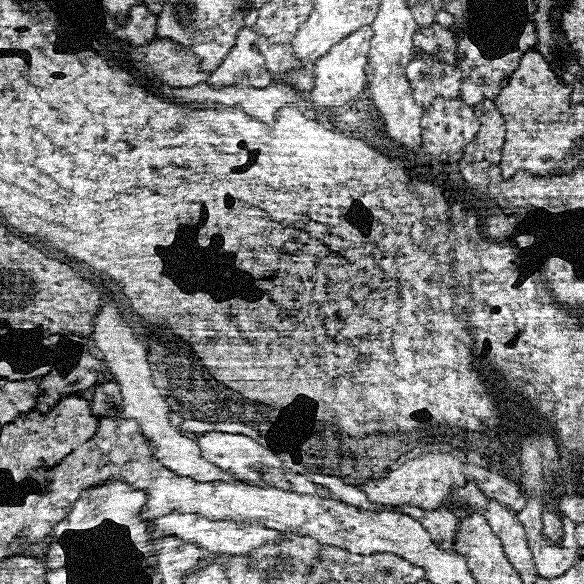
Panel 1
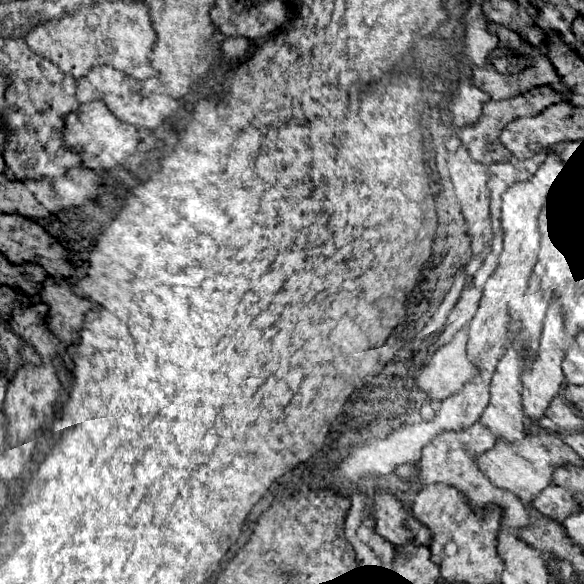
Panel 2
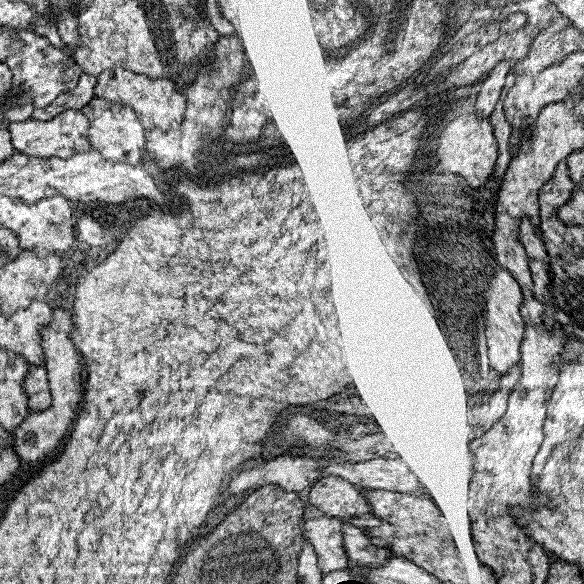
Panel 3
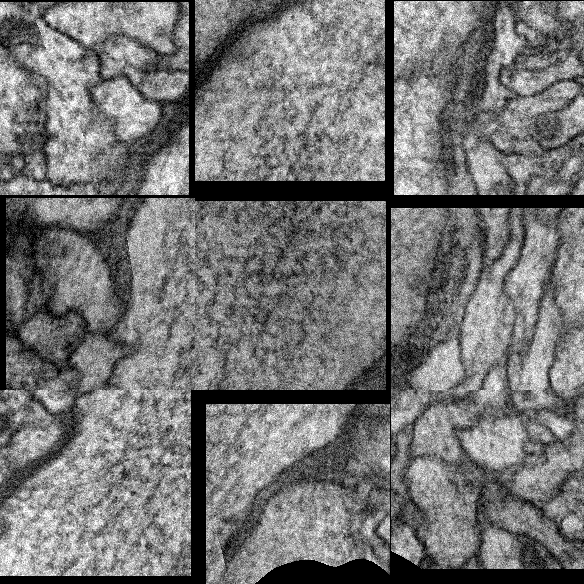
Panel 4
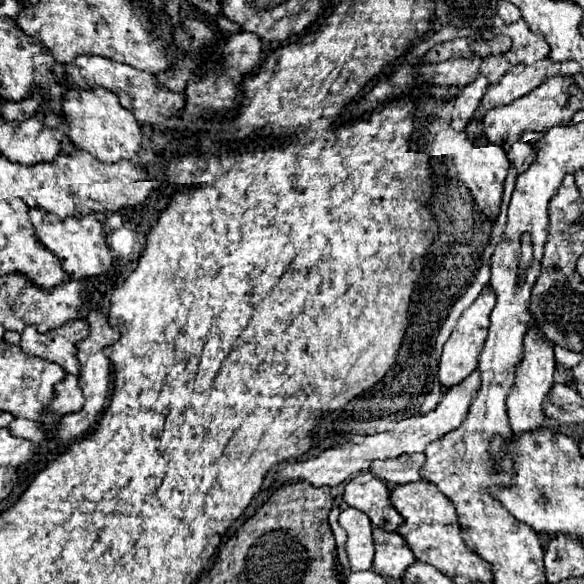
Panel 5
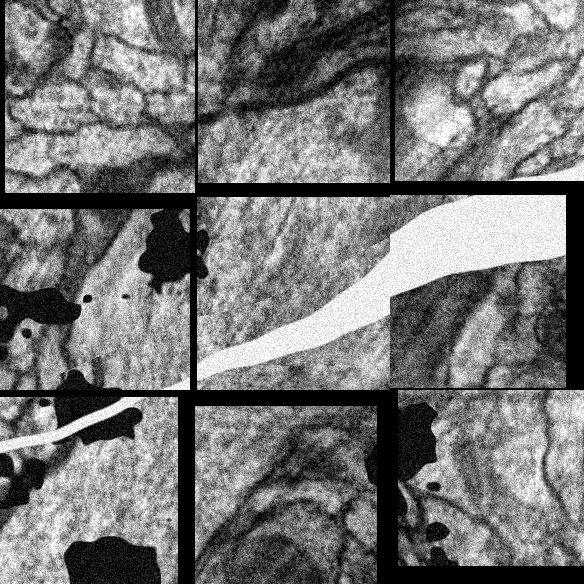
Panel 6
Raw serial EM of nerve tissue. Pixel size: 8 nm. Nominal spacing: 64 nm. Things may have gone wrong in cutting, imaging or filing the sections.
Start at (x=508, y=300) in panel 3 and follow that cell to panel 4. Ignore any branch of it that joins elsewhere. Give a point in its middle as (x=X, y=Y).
(x=443, y=369)

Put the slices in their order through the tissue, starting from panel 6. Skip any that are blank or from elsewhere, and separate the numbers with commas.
6, 3, 5, 1, 2, 4

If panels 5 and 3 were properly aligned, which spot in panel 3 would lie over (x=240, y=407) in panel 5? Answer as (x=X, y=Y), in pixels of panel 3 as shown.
(x=210, y=399)

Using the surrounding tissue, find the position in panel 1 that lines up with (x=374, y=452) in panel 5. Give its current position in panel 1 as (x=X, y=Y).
(x=130, y=373)

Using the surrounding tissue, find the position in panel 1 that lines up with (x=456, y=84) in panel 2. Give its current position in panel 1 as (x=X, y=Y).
(x=522, y=480)

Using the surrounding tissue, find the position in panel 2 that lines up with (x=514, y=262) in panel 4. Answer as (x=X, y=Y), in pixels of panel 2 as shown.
(x=494, y=268)

